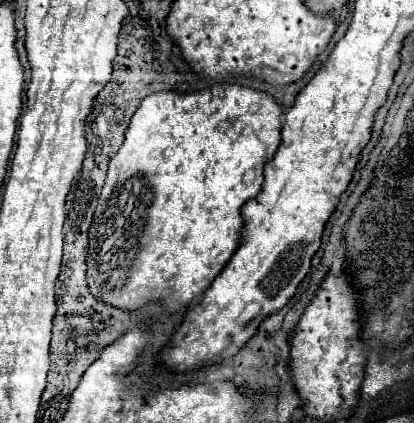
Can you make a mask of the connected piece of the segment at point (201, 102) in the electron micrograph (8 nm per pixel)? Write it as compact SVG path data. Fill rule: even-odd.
M215 84L211 88L203 88L197 92L185 92L185 94L179 94L175 90L161 90L161 92L153 92L153 94L145 96L141 106L137 108L137 112L133 114L133 118L129 122L123 146L109 160L107 180L105 180L103 192L99 196L93 226L89 230L89 250L87 250L89 290L93 290L93 294L97 294L97 298L101 298L103 302L121 306L121 310L129 310L129 312L145 306L147 302L155 302L155 300L161 300L169 312L177 312L179 308L187 306L195 296L203 294L241 244L241 232L245 226L241 208L247 200L255 198L263 188L263 166L265 166L265 162L269 162L273 158L275 150L279 148L281 116L283 116L283 106L277 98L273 98L271 94L267 94L263 90L241 86L241 84Z

